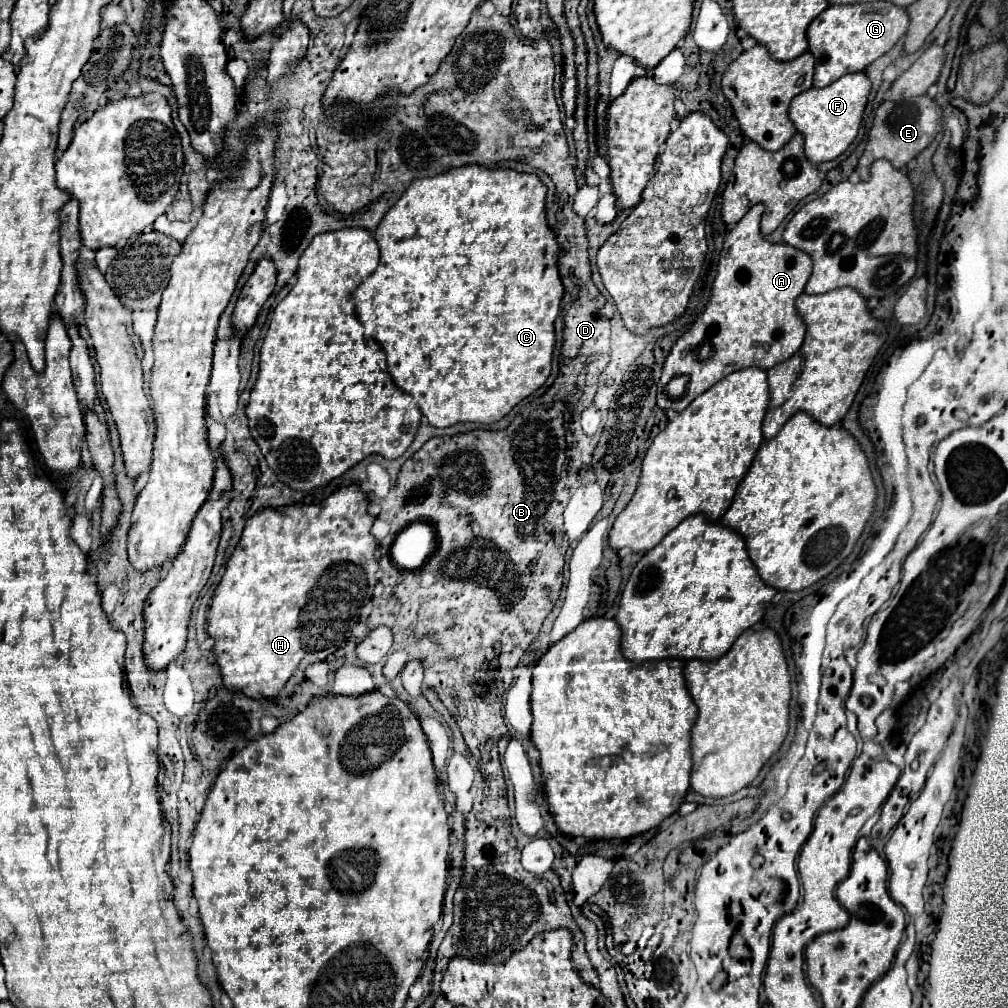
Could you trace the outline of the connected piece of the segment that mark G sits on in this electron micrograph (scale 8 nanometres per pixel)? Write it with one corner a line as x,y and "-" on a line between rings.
862,2
826,8
806,30
808,50
816,60
814,88
824,88
844,74
862,72
870,62
886,54
908,30
908,14
890,2

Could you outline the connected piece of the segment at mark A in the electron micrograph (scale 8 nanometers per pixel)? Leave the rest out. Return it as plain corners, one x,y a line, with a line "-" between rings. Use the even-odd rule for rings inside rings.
762,204
752,206
728,232
712,284
712,296
690,330
672,344
662,366
656,394
658,408
682,412
696,396
724,376
750,366
770,370
802,346
806,328
794,308
794,300
804,292
812,274
812,260
792,246
764,240
760,234
762,212
-
676,376
686,376
688,382
680,396
670,396
668,382

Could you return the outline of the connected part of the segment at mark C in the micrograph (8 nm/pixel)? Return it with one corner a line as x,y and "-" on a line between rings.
468,164
462,168
452,168
446,174
432,178
416,178
400,196
398,204
386,212
378,224
374,238
380,248
378,268
358,286
356,298
356,316
362,322
366,336
374,338
386,352
388,372
398,388
412,394
418,402
420,412
436,428
446,428
458,422
482,422
490,424
506,416
520,400
528,398
538,390
548,374
554,352
554,320
560,312
560,300
564,294
562,280
558,276
558,242
554,232
546,224
546,186
538,180
536,174
522,174
516,170
504,168
484,168
478,164

